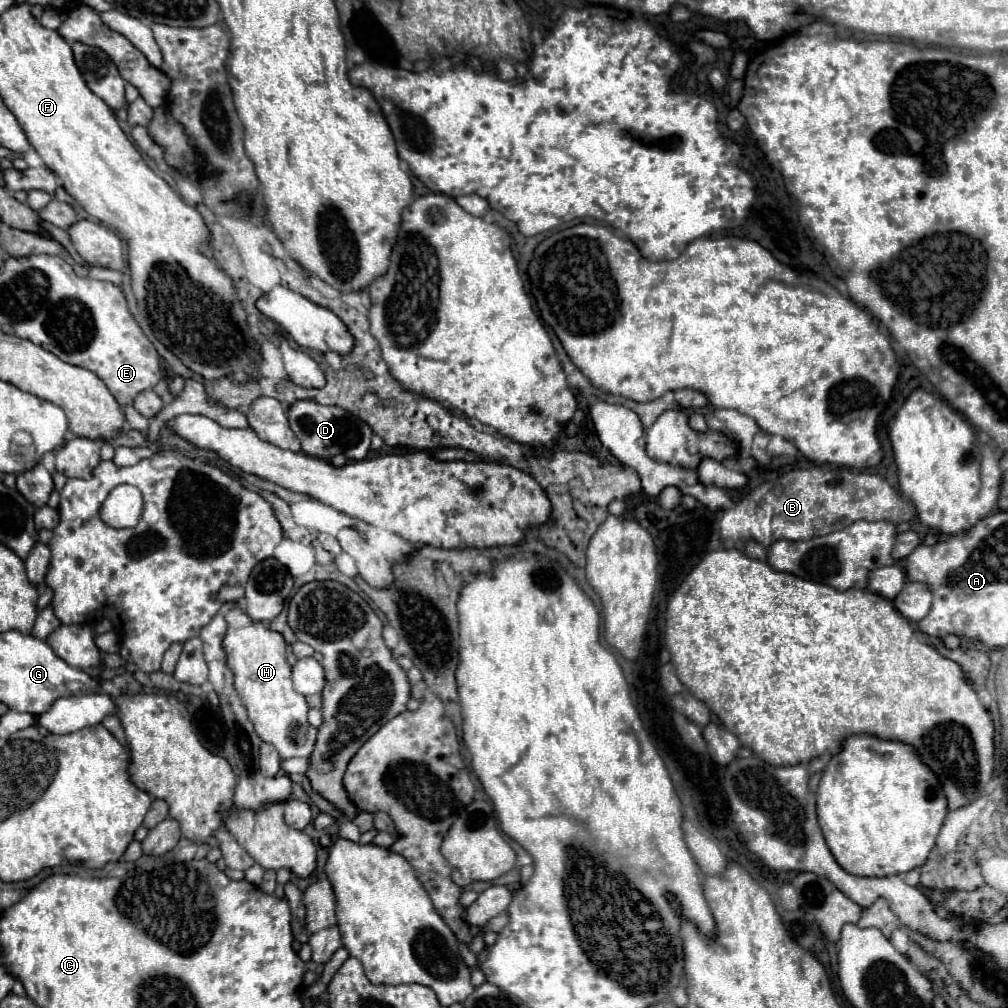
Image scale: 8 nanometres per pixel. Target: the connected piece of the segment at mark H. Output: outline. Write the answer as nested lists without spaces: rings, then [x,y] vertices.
[[[237,601],[231,603],[231,609],[225,619],[227,619],[227,635],[223,639],[223,647],[227,653],[227,663],[235,675],[237,693],[241,695],[241,701],[247,707],[249,719],[255,725],[257,735],[263,741],[275,745],[281,759],[309,757],[315,747],[317,729],[307,723],[309,719],[307,711],[321,710],[322,691],[313,695],[301,695],[293,689],[291,667],[287,663],[289,643],[279,631],[273,631],[265,623],[253,623],[253,619],[245,615],[245,611]]]

